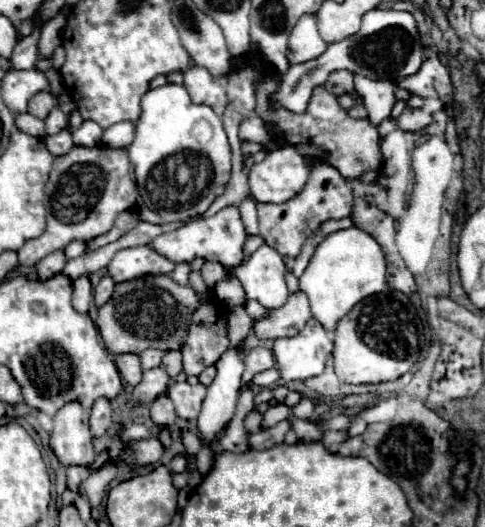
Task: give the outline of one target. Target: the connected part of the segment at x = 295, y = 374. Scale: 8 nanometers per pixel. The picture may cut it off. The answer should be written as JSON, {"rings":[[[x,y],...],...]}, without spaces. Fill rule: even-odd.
{"rings":[[[311,318],[297,336],[275,340],[273,354],[281,378],[289,382],[319,376],[331,356],[331,348],[333,344],[329,332],[315,318]]]}

